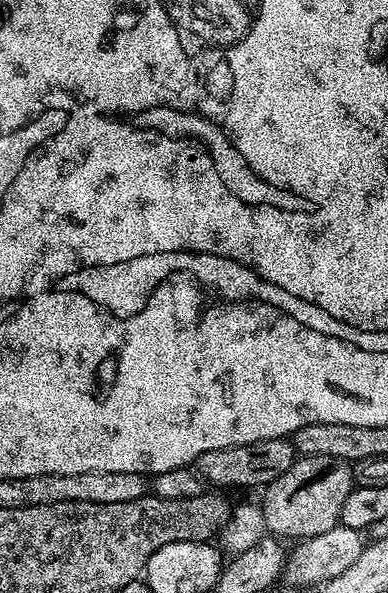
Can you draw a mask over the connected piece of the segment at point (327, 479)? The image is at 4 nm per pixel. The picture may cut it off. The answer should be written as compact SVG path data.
M302 456L294 459L287 474L279 474L275 482L266 484L265 497L259 500L263 522L274 537L286 536L289 542L300 542L315 534L327 534L341 522L343 502L353 492L353 469L344 460L326 456Z

